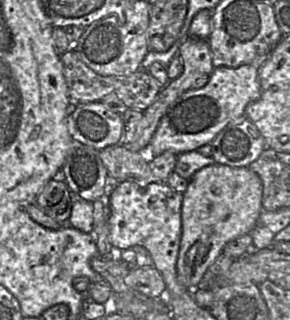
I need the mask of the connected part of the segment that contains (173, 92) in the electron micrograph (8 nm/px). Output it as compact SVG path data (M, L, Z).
M188 37L187 40L179 48L179 55L183 60L183 73L175 80L170 80L155 98L154 102L143 112L144 116L141 121L141 134L134 142L126 145L126 147L134 152L139 152L148 145L159 125L159 122L172 104L186 91L200 89L204 87L214 70L212 57L208 40L196 39Z

